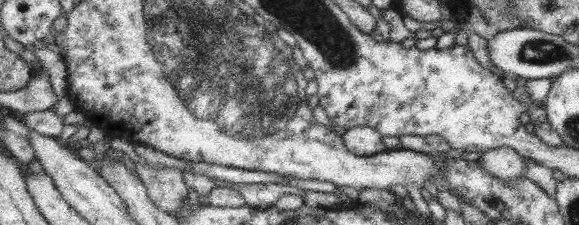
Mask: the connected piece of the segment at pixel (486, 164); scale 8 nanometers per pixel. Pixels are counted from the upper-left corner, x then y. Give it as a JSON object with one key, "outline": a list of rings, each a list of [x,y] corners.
{"outline":[[[498,147],[484,151],[476,161],[491,174],[491,177],[497,177],[501,181],[515,181],[525,173],[522,158],[510,147]]]}

